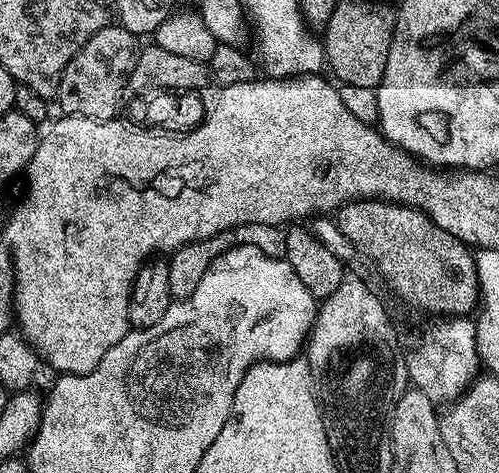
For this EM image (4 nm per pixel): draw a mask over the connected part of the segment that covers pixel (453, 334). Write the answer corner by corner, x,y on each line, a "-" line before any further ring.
462,316
439,318
419,336
419,341
406,353
407,378
436,404
454,402
467,391
467,385
480,371
481,353
475,341
475,320

